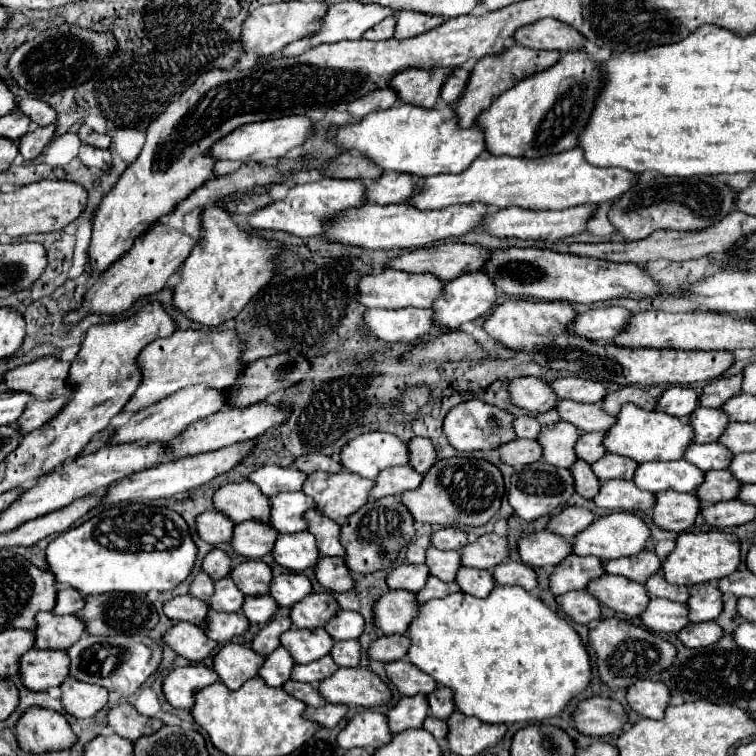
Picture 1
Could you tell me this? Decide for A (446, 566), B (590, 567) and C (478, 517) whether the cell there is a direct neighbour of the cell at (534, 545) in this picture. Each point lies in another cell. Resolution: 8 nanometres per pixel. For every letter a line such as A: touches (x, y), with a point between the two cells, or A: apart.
A: apart
B: touches (562, 561)
C: apart

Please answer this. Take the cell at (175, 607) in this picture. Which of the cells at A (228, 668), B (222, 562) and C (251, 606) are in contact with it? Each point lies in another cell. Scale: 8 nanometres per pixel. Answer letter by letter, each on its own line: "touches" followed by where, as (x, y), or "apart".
A: apart
B: apart
C: apart

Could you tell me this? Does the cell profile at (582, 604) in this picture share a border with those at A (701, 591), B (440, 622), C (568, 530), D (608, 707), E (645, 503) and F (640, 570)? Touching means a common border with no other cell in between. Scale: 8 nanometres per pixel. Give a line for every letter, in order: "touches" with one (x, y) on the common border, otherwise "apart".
A: apart
B: touches (566, 616)
C: apart
D: apart
E: apart
F: apart

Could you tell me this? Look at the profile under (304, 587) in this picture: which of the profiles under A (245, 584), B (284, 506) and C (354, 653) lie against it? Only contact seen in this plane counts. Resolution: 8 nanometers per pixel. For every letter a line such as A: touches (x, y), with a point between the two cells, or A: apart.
A: touches (270, 583)
B: apart
C: apart

